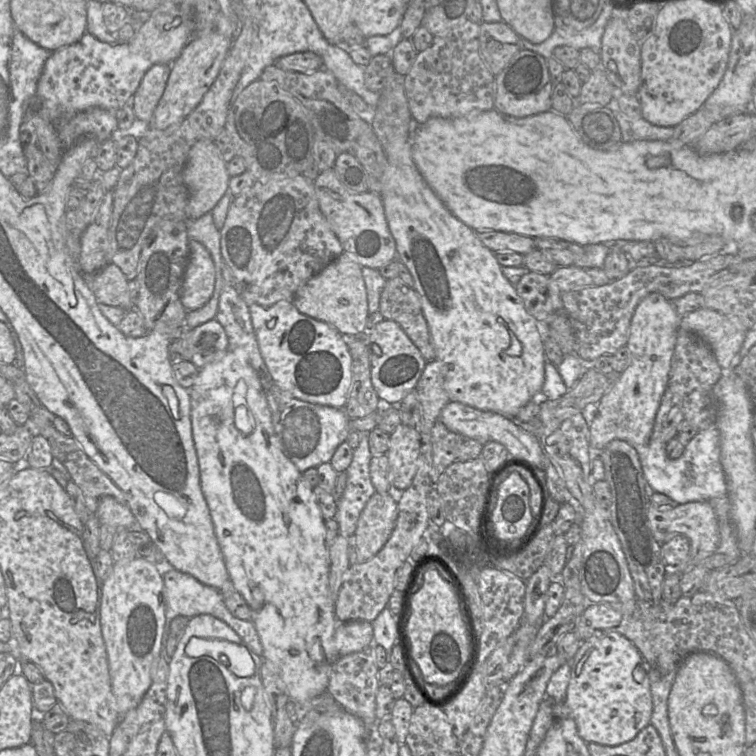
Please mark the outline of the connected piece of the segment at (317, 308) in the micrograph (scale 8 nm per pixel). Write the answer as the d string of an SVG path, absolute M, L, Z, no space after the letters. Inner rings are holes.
M342 252L299 287L293 297L293 305L300 313L328 324L342 336L361 335L365 331L369 316L367 293L361 268L362 266L355 262L351 255Z

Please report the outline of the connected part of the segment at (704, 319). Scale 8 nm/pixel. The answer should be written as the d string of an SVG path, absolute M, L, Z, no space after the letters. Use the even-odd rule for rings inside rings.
M699 308L680 317L679 328L692 332L702 338L712 349L723 371L731 370L738 358L747 329L738 321L710 308Z

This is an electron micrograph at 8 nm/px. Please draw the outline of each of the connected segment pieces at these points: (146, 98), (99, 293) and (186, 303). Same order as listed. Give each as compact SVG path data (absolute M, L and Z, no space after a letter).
M155 64L144 74L131 101L136 119L148 124L157 107L171 72L171 64Z
M109 262L88 281L88 286L98 303L131 310L134 303L131 301L128 289L128 279L121 269Z
M189 240L189 258L186 266L180 300L187 311L203 307L211 298L215 286L215 266L206 247Z

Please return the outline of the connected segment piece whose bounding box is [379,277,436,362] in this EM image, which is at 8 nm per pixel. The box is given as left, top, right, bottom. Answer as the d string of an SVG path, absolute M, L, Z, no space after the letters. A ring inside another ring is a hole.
M399 277L388 279L380 295L379 312L396 322L428 362L436 359L418 293Z

